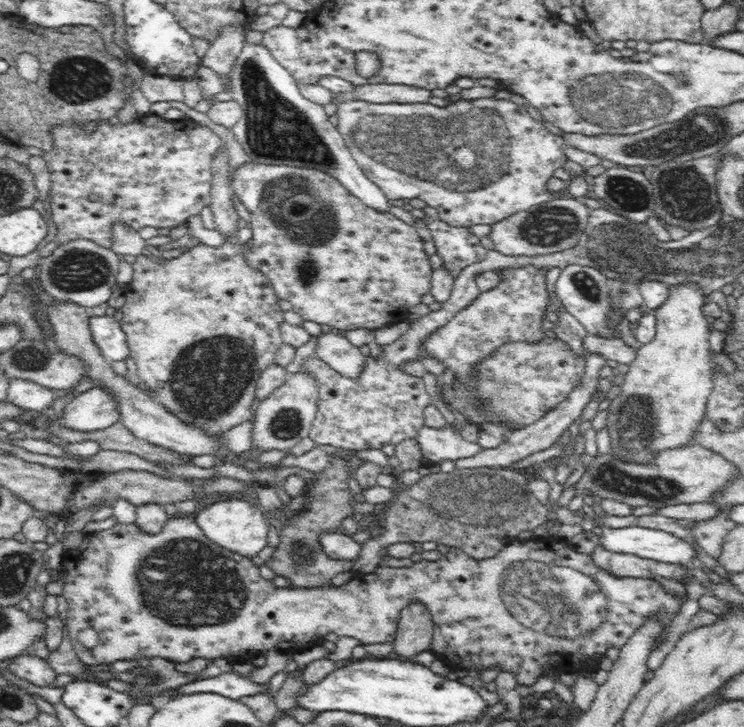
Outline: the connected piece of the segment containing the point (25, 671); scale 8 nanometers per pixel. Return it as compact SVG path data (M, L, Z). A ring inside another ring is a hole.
M32 653L12 658L6 667L6 671L10 671L12 675L41 687L48 687L54 682L57 675L57 672L46 660L40 659Z

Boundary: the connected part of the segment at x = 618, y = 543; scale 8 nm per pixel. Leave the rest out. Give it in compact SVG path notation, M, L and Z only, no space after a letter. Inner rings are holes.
M606 527L601 532L599 542L610 551L635 554L642 558L682 566L686 566L699 555L689 542L653 528Z

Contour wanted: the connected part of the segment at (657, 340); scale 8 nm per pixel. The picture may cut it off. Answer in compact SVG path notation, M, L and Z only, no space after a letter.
M672 286L670 296L660 308L654 310L656 318L656 336L650 344L641 345L636 351L636 359L629 364L630 370L620 386L620 394L612 398L606 409L604 428L610 436L609 454L628 461L648 462L663 450L684 448L691 444L694 433L705 418L708 397L712 392L713 368L710 361L708 332L710 324L702 316L700 308L707 304L706 298L696 290L696 286Z

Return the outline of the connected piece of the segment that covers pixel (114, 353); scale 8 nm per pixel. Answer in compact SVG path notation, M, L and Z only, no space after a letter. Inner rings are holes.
M90 315L90 330L93 342L108 362L124 361L128 356L127 337L113 317Z

